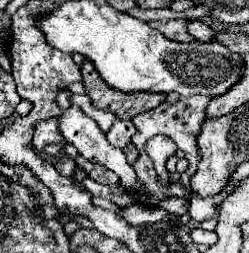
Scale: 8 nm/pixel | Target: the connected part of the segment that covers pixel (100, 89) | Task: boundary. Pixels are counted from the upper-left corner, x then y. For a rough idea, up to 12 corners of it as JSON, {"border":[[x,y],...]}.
{"border":[[86,59],[84,87],[94,105],[122,119],[158,107],[166,93],[112,91]]}

